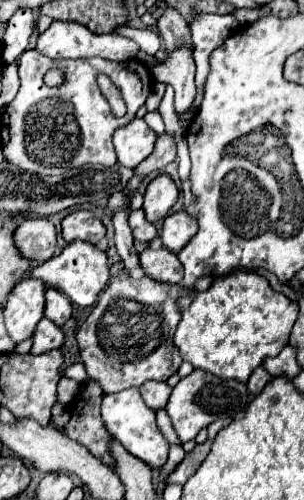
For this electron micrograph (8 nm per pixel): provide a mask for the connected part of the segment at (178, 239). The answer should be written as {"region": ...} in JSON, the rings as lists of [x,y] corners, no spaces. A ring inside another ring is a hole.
{"region":[[[179,211],[179,213],[173,213],[173,215],[165,217],[159,239],[161,239],[163,247],[177,253],[183,245],[189,243],[189,239],[195,233],[197,233],[197,221],[191,219],[187,211]]]}

